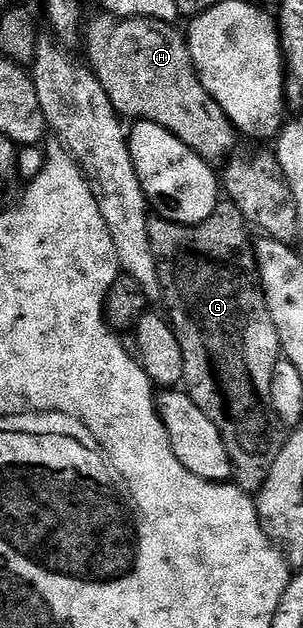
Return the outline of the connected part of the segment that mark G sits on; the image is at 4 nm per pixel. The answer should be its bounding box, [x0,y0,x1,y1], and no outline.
[147,201,285,494]

